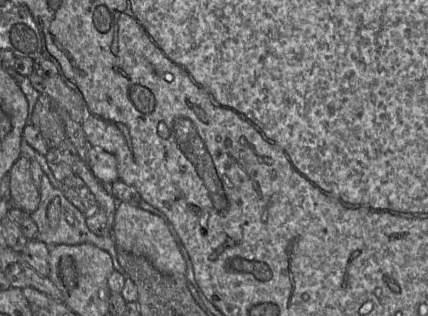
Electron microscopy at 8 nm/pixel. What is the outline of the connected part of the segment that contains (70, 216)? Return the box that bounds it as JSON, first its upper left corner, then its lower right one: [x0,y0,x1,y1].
[29,175,122,272]

